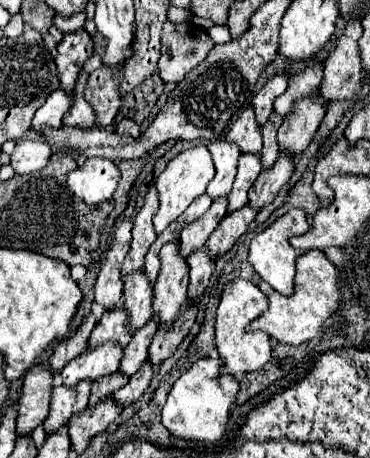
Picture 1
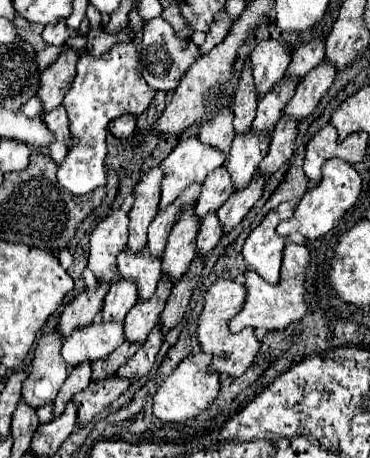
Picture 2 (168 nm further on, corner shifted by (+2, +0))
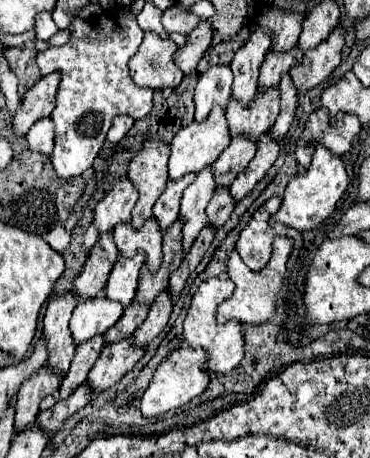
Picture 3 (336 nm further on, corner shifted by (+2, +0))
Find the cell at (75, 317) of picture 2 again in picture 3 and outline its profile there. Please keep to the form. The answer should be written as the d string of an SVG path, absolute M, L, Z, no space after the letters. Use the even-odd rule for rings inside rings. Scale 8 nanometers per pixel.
M106 233L106 237L100 235L82 273L74 281L72 293L80 301L88 301L88 299L98 297L108 283L108 277L110 277L110 271L112 271L116 259L118 259L118 249L114 245L112 233Z

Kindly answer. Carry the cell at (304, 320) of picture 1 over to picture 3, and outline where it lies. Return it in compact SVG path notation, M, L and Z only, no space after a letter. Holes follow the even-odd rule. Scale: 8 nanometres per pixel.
M276 237L276 241L274 241L272 247L274 247L274 251L272 251L270 265L266 265L266 269L262 269L258 273L250 271L236 251L230 253L228 275L234 281L236 289L234 289L234 295L230 299L226 299L218 307L216 315L222 317L224 323L228 323L230 319L236 319L236 321L248 323L248 325L262 325L262 323L268 323L272 319L272 315L276 313L276 299L278 299L278 291L282 287L282 279L286 275L286 263L288 263L290 253L294 249L294 241L290 237Z

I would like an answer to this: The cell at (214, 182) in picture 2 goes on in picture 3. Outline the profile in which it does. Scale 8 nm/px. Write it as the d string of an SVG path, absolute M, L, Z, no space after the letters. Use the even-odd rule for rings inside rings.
M238 137L238 141L232 141L212 165L216 187L230 187L236 175L242 173L246 165L252 161L254 153L256 153L256 145L250 145L250 141L246 141L244 137Z

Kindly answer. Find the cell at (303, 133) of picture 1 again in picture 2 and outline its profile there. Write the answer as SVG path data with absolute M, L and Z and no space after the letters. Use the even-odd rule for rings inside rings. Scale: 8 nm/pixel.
M324 59L318 69L312 69L296 87L296 95L286 103L284 113L294 117L298 123L308 117L318 101L324 97L324 93L330 89L332 81L336 77L336 69Z

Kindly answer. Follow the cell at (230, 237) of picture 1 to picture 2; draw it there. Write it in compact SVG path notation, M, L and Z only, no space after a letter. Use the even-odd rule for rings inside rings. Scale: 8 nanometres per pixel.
M254 175L254 179L250 181L250 185L246 185L246 189L240 189L240 191L234 191L226 201L224 205L218 209L218 219L222 221L224 225L224 233L228 233L232 227L236 227L244 215L250 211L250 207L260 199L262 195L262 187L264 187L266 179L264 177L258 177Z

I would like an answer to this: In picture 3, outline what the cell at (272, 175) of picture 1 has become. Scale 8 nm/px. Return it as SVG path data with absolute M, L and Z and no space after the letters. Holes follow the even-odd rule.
M282 75L278 89L280 89L280 115L274 123L274 127L268 131L276 143L280 143L286 137L286 133L296 117L296 89L292 85L290 75Z

